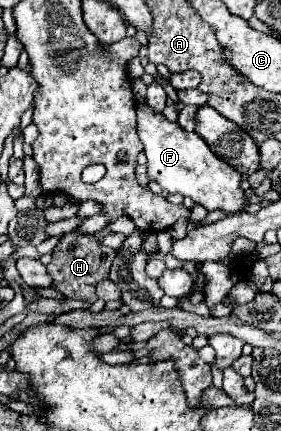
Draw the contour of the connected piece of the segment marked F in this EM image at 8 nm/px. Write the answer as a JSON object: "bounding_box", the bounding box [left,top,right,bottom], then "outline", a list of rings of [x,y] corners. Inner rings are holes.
{"bounding_box":[136,104,248,214],"outline":[[[138,104],[136,112],[138,134],[144,144],[144,154],[148,158],[148,178],[158,180],[164,192],[178,192],[182,196],[190,196],[208,212],[222,210],[226,214],[234,214],[248,206],[246,194],[240,188],[242,176],[238,174],[238,170],[228,166],[224,160],[216,158],[196,132],[182,130],[176,122],[168,122],[162,114],[150,110],[150,106],[146,104]]]}

